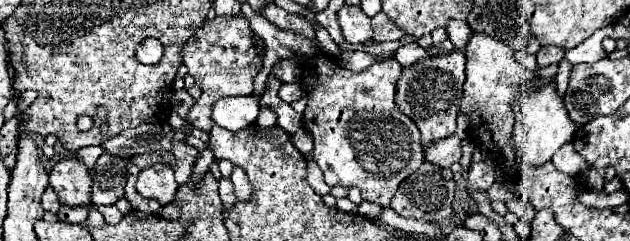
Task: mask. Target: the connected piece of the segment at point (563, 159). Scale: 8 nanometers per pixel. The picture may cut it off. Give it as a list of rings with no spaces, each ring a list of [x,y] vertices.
[[[566,143],[560,151],[556,151],[556,155],[552,157],[552,163],[560,173],[566,173],[570,177],[572,175],[586,175],[586,171],[588,171],[588,165],[574,151],[572,143]]]

